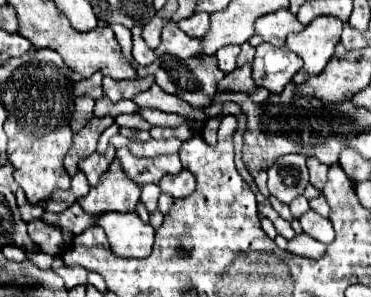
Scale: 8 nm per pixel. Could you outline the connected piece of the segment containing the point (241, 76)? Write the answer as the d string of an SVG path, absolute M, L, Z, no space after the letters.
M242 65L242 67L238 67L238 69L234 69L230 75L226 75L222 81L220 81L220 85L218 85L222 91L224 89L230 89L230 91L242 91L242 93L246 93L246 95L250 95L254 101L266 101L268 99L268 95L270 93L266 93L264 91L264 99L262 97L258 97L260 93L262 93L262 89L254 83L254 79L252 79L252 65Z

